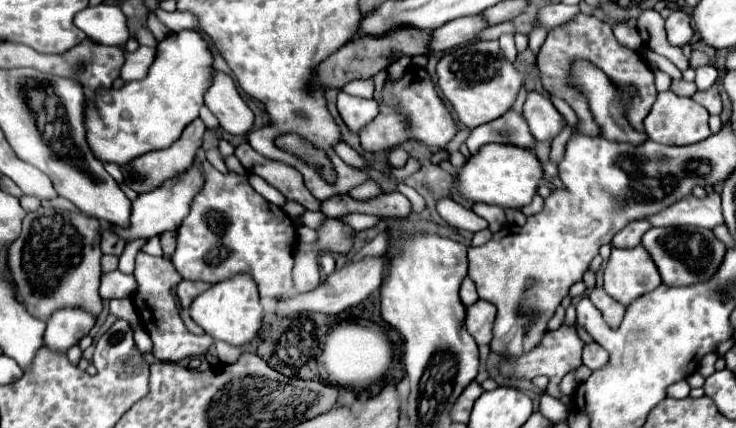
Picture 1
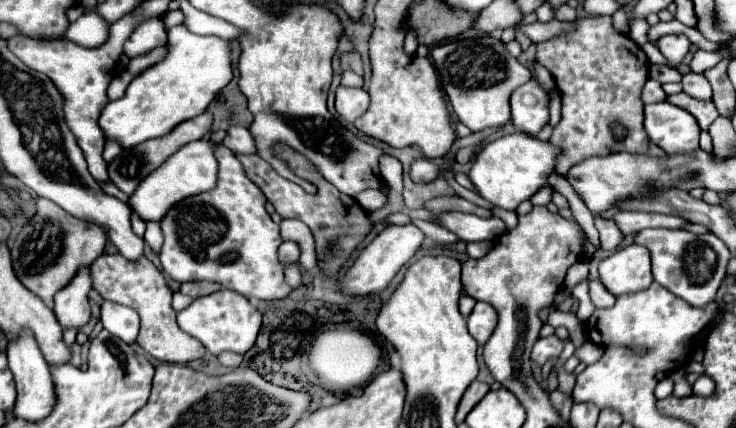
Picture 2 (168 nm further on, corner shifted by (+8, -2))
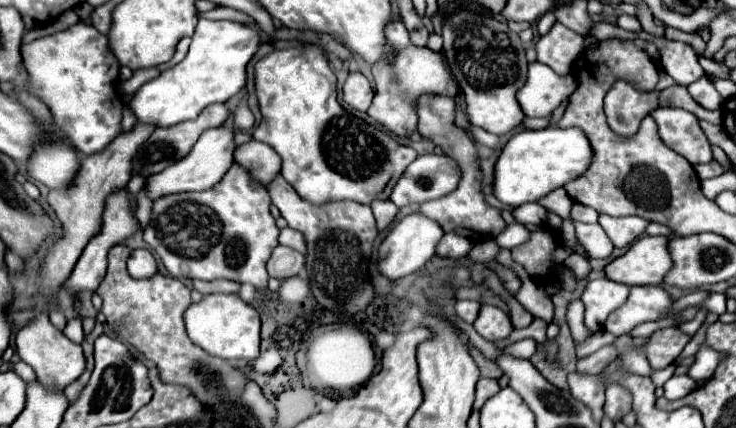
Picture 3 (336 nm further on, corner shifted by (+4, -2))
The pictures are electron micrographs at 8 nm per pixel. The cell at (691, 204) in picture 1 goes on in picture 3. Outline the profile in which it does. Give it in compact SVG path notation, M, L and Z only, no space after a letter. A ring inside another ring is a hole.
M601 215L599 217L599 225L605 229L605 233L609 235L609 239L613 241L615 247L625 247L629 243L633 243L637 237L645 235L645 229L651 221L643 219L643 217L609 217L609 215Z

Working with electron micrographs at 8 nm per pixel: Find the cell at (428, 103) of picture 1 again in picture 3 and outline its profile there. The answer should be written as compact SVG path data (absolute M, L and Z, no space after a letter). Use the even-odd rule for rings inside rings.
M395 19L385 27L385 43L395 49L391 61L381 61L371 65L371 73L375 79L375 99L367 109L367 115L383 125L387 131L397 137L409 137L417 131L417 101L423 95L457 95L457 83L449 69L443 65L441 53L429 51L427 47L417 47L409 39L409 31L403 19Z

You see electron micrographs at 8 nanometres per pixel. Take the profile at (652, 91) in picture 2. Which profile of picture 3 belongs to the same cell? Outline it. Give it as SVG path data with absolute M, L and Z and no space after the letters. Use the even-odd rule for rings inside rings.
M617 81L605 97L605 115L609 115L609 127L621 137L631 137L631 133L637 133L641 119L657 107L659 91L641 93L625 81Z

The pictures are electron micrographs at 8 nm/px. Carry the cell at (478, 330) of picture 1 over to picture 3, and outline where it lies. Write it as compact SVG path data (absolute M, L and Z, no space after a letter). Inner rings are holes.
M481 305L479 317L475 319L473 327L487 341L505 339L513 331L509 315L503 309L495 307L495 305Z

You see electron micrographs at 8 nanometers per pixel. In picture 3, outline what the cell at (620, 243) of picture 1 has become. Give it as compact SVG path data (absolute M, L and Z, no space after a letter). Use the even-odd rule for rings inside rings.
M575 223L575 231L577 231L577 239L581 241L581 245L589 251L589 257L599 257L605 259L611 255L613 245L611 239L607 237L607 233L603 233L603 227L597 223Z

